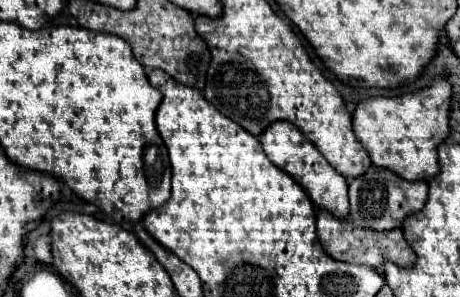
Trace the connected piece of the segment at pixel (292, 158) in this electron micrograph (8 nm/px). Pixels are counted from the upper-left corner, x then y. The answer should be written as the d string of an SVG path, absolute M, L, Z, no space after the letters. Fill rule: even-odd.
M289 121L273 123L269 129L265 129L265 133L259 137L259 141L265 149L265 155L305 189L305 193L311 197L311 201L315 203L317 209L329 211L331 215L335 215L339 219L349 217L349 197L347 197L345 177L341 177L327 163L327 159L317 151L317 147L311 141L307 141L293 123L289 123Z

